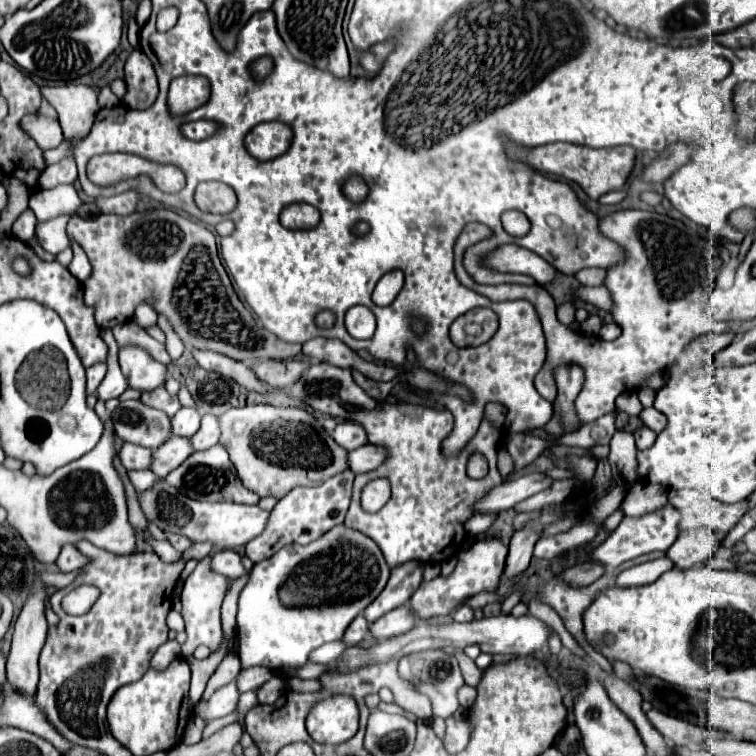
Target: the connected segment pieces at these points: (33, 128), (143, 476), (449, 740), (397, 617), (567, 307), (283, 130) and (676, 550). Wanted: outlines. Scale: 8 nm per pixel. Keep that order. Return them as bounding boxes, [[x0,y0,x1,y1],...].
[[21,114,63,151],[127,470,157,492],[445,718,471,754],[369,606,415,640],[557,300,575,326],[245,122,291,160],[667,528,723,568]]

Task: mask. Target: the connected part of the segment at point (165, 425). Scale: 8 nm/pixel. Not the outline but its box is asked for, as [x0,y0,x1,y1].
[113,400,169,448]

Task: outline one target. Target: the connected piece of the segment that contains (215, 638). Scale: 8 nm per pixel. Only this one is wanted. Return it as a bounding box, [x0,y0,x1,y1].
[181,556,229,656]

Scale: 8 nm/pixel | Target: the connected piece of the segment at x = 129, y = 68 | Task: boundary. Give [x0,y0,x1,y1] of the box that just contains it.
[123,48,157,110]

